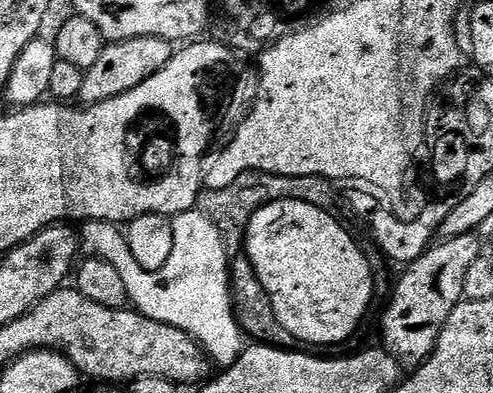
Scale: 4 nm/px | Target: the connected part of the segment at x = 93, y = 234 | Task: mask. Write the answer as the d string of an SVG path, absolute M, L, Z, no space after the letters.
M201 211L182 212L171 220L173 228L173 252L165 266L156 272L139 268L137 261L129 250L124 229L108 220L89 220L81 228L81 248L88 257L109 262L121 273L125 282L128 301L134 311L142 316L153 318L157 322L165 322L177 330L185 330L198 344L203 345L203 351L220 369L228 368L243 353L245 337L235 319L235 310L231 306L231 289L227 279L227 255L221 242L221 234L217 234L217 226L213 226L210 218Z

